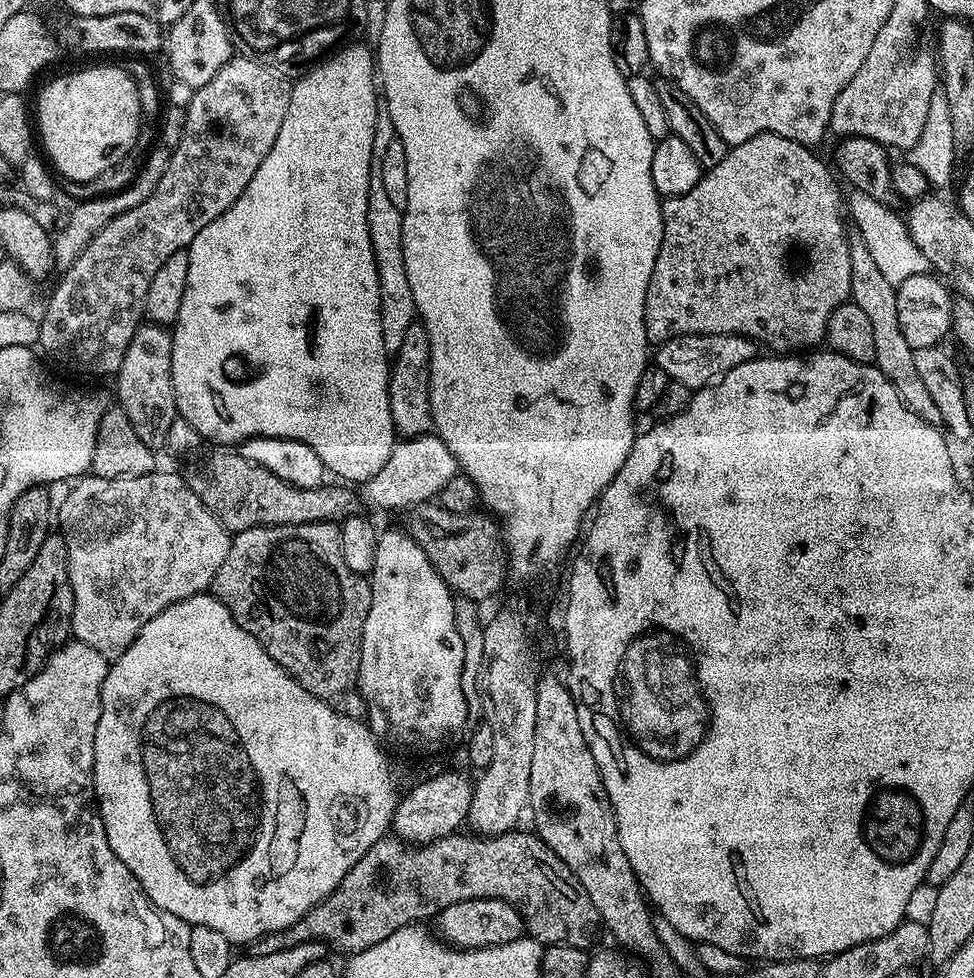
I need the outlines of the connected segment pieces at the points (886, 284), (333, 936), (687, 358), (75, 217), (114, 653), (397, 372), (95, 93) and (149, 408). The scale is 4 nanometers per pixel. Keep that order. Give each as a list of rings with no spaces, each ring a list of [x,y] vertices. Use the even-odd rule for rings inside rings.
[[[860,242],[852,244],[852,294],[851,303],[863,310],[866,318],[870,318],[870,326],[874,330],[874,363],[882,374],[898,390],[904,405],[914,414],[918,414],[926,423],[939,425],[945,409],[937,402],[936,397],[926,390],[926,382],[918,375],[914,366],[914,350],[910,342],[906,342],[906,334],[902,334],[902,326],[898,322],[898,302],[896,288],[878,270],[878,262],[874,262],[870,251]]]
[[[520,831],[503,832],[500,836],[487,838],[453,834],[443,836],[433,844],[421,844],[419,847],[409,846],[399,838],[385,838],[374,842],[374,846],[370,846],[370,850],[366,850],[366,854],[358,858],[352,871],[346,874],[346,878],[342,878],[342,882],[329,894],[328,899],[316,904],[289,928],[267,936],[267,951],[277,952],[283,948],[293,948],[311,940],[318,940],[335,951],[337,948],[338,951],[344,952],[343,954],[361,952],[390,938],[390,934],[400,928],[426,922],[422,920],[431,921],[439,916],[446,906],[482,898],[498,898],[514,905],[524,919],[527,935],[541,946],[565,944],[585,950],[591,949],[592,935],[595,934],[596,928],[598,929],[600,915],[590,902],[590,894],[586,894],[582,882],[578,882],[570,866],[566,866],[566,862],[562,862],[562,858],[558,858],[558,854],[550,850],[550,846],[543,844],[539,836],[531,831]]]
[[[710,334],[709,336],[675,336],[663,341],[655,349],[655,367],[666,370],[669,381],[681,384],[690,389],[705,388],[707,384],[715,384],[717,380],[734,366],[742,366],[742,362],[750,362],[757,359],[757,341],[750,340],[746,336],[734,334]]]
[[[156,146],[156,149],[149,154],[148,161],[141,166],[140,173],[133,178],[132,184],[126,185],[121,192],[116,192],[113,196],[100,196],[97,200],[86,201],[85,204],[74,205],[69,210],[64,225],[62,225],[62,220],[52,236],[52,259],[55,267],[60,270],[68,268],[78,258],[78,254],[82,254],[82,250],[86,250],[86,246],[94,238],[94,234],[98,234],[98,230],[102,230],[102,226],[106,226],[114,218],[118,218],[118,214],[122,214],[126,210],[134,210],[134,206],[146,202],[146,198],[150,198],[152,191],[158,186],[168,165],[169,157],[169,149]]]
[[[153,470],[134,478],[114,478],[113,480],[88,474],[77,479],[74,484],[76,489],[61,504],[60,501],[58,504],[58,532],[66,542],[68,573],[74,594],[74,610],[72,611],[70,632],[79,643],[98,650],[98,654],[102,654],[104,659],[109,662],[118,659],[134,642],[134,638],[138,638],[142,626],[146,626],[146,622],[150,622],[155,616],[162,614],[162,610],[166,610],[170,605],[182,602],[191,596],[207,593],[216,583],[218,566],[222,566],[222,562],[226,562],[230,543],[228,529],[224,528],[220,519],[204,505],[202,498],[198,498],[198,494],[194,494],[194,490],[190,490],[188,481],[183,475],[180,477],[176,472],[160,471]]]
[[[413,322],[402,337],[402,346],[398,346],[398,350],[391,357],[388,374],[390,414],[397,433],[401,437],[427,436],[433,431],[430,386],[428,385],[429,358],[430,338],[423,324]]]
[[[123,67],[84,68],[81,72],[68,72],[50,81],[41,90],[36,108],[34,104],[34,120],[38,125],[39,139],[40,136],[44,139],[44,148],[49,156],[47,159],[61,177],[64,175],[68,180],[96,180],[103,172],[110,171],[135,146],[140,136],[142,113],[138,102],[138,86]]]
[[[141,323],[140,329],[130,338],[122,366],[116,371],[118,407],[130,418],[130,426],[146,446],[154,450],[165,447],[170,426],[177,420],[176,395],[172,377],[172,333],[165,325]]]

